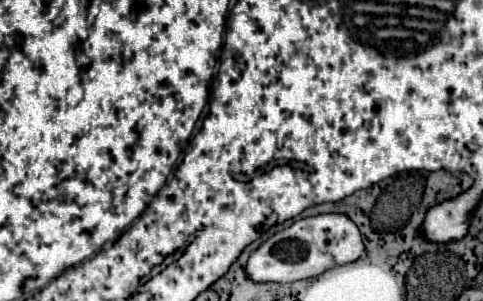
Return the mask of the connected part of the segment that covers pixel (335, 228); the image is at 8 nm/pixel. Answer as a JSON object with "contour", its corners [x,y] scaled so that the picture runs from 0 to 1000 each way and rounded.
{"contour":[[[665,711],[665,718],[648,718],[648,724],[627,724],[607,738],[598,757],[569,771],[561,791],[553,791],[511,864],[507,884],[507,910],[520,937],[532,944],[549,944],[549,937],[611,937],[611,930],[627,930],[627,924],[648,924],[660,917],[665,904],[681,897],[694,877],[718,877],[718,870],[735,870],[739,857],[747,857],[756,844],[752,824],[752,797],[743,777],[743,757],[714,718],[714,711]]]}

